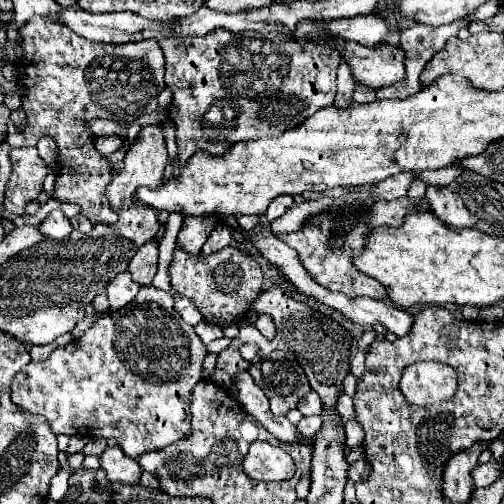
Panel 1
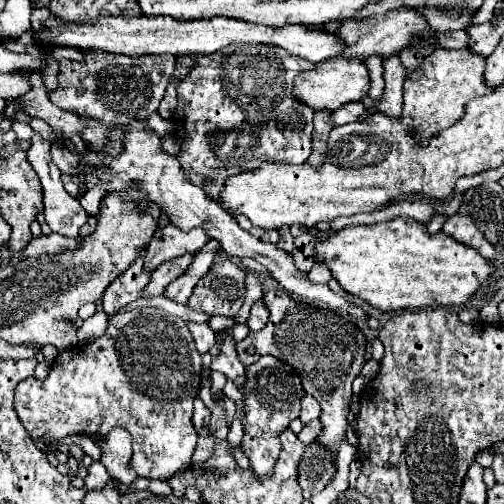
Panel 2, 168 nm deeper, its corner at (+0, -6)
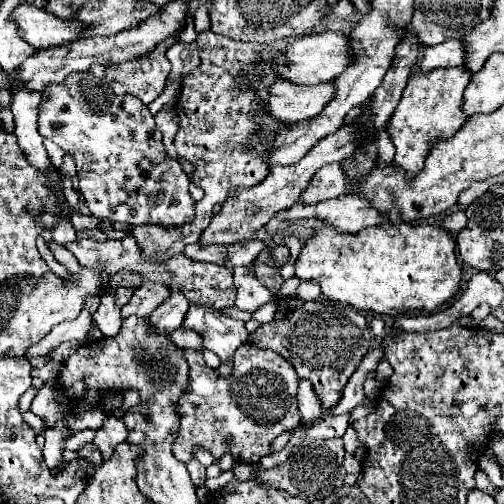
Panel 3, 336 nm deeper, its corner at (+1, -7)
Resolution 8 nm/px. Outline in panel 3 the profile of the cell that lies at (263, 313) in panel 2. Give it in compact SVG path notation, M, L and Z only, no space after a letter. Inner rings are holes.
M237 266L231 270L231 274L237 288L237 304L235 304L237 308L255 312L273 298L271 292L263 284L259 284L255 272L249 266Z

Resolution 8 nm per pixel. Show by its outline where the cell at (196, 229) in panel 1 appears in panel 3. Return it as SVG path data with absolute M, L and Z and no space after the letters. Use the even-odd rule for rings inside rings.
M143 282L139 290L133 292L129 302L121 310L121 318L127 316L143 316L149 318L149 314L169 296L169 288L165 284L153 284L153 282Z

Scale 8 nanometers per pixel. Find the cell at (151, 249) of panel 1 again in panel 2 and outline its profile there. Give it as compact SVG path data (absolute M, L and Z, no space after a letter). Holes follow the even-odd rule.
M166 225L162 229L154 231L154 237L146 249L144 255L144 271L152 273L160 263L166 259L180 257L184 253L196 253L210 237L204 233L204 229L192 229L192 231L180 231L174 225Z

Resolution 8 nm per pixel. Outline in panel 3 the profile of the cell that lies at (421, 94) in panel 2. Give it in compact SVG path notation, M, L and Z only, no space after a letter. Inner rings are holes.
M463 66L455 68L435 68L435 72L427 74L411 74L409 82L403 90L401 102L395 108L391 120L387 122L387 132L391 142L395 144L393 166L405 170L407 178L415 178L417 172L423 170L427 152L439 142L451 138L465 122L463 116L463 92L471 80L471 72Z

